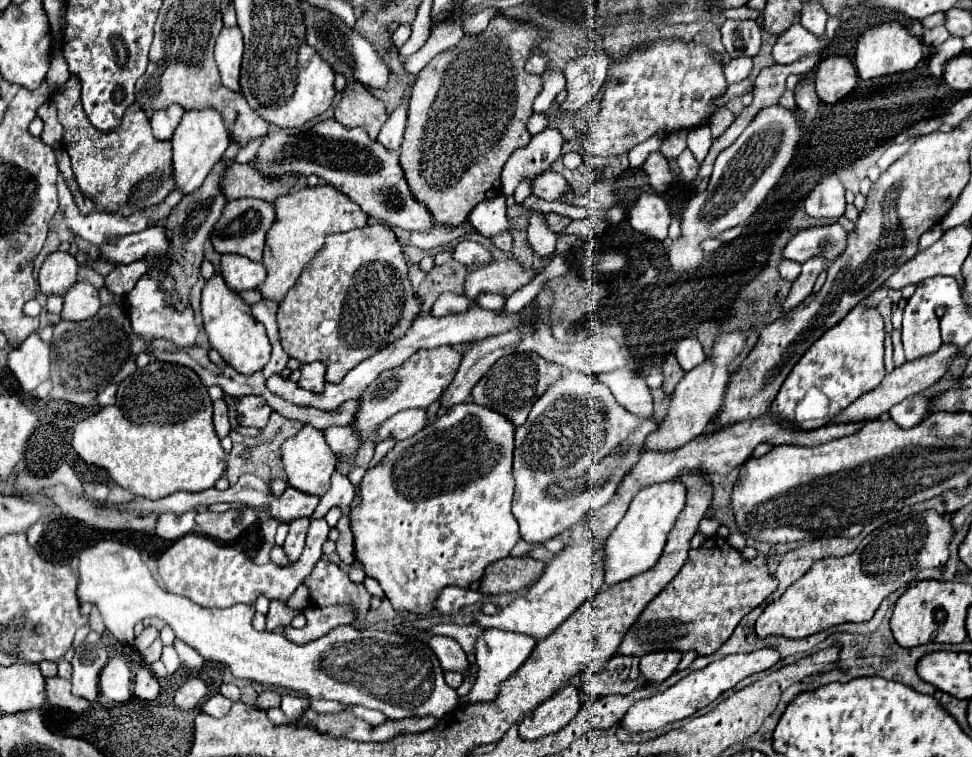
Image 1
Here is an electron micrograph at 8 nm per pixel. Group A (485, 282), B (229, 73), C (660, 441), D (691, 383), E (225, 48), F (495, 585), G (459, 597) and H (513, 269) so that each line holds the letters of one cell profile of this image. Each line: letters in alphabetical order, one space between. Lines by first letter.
A H
B E
C D
F
G

